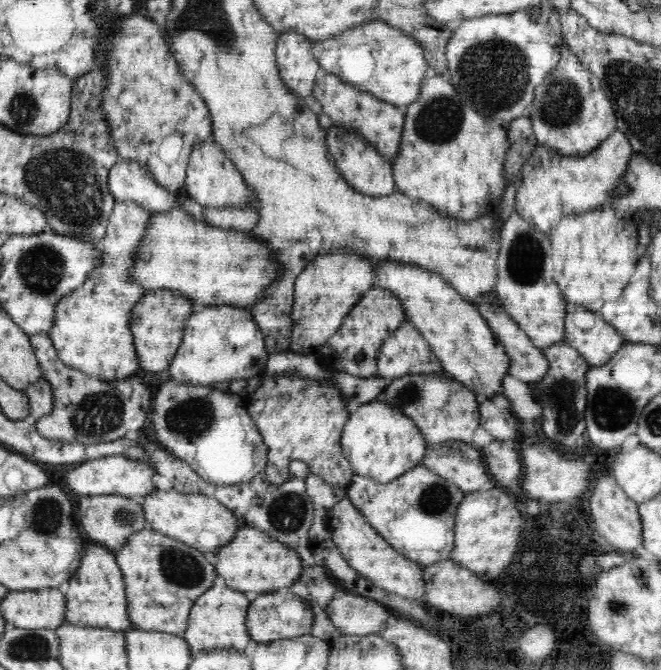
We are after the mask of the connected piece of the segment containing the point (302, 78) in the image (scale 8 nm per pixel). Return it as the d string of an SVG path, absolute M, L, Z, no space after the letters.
M295 30L279 34L275 46L275 61L281 81L292 94L306 98L313 94L320 65L312 56L312 41Z

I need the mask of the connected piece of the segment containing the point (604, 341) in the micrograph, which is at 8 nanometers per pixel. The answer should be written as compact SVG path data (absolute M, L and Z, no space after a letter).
M565 302L566 342L590 366L602 366L624 346L620 333L604 321L601 313L587 311L579 304Z

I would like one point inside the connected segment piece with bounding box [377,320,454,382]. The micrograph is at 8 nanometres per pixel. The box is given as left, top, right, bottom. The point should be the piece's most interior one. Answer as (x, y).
(405, 352)

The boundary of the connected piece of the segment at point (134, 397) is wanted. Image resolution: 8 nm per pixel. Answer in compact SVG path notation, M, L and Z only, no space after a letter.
M34 334L30 343L36 360L39 360L41 378L50 384L54 397L51 411L35 424L38 433L48 440L82 444L100 444L140 435L153 398L150 383L145 382L140 374L118 382L103 381L66 366L48 335Z

